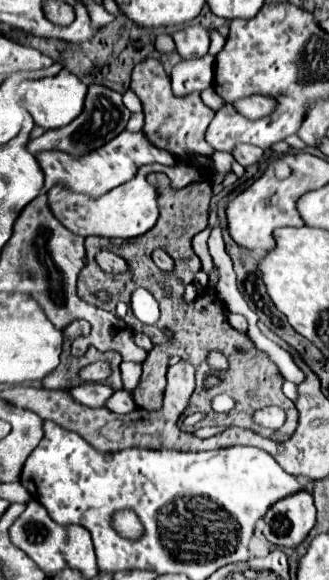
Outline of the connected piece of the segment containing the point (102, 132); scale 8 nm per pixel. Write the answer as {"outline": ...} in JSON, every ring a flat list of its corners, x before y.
{"outline":[[91,84,87,88,83,112,71,124,67,124,63,128,57,128,57,130,49,130,43,136,31,140,29,142,29,152,31,154,39,154,43,150,61,150,61,152,67,152,67,154,81,156,81,154,85,154,89,150,95,150,95,148,107,144,119,132,123,132,129,116,131,116,131,112,123,106,119,92,109,90,105,86,99,86,99,84]]}

